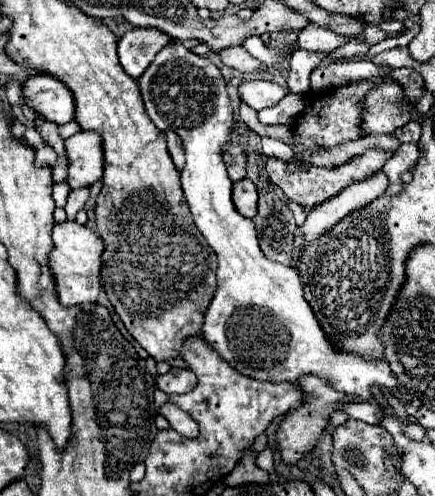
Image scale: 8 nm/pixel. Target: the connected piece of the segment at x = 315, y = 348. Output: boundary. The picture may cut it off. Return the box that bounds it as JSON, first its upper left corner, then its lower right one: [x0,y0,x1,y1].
[139,43,399,403]

